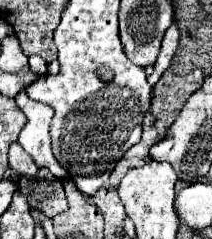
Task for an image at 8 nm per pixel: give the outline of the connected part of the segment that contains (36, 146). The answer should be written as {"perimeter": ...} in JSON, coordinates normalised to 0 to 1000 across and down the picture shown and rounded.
{"perimeter":[[[123,368],[75,393],[85,452],[123,477],[123,519],[85,569],[85,603],[160,661],[170,695],[226,703],[264,745],[321,736],[311,711],[274,686],[274,669],[245,644],[236,619],[236,510],[255,485],[255,460],[236,460],[217,435],[142,418],[123,393]]]}

